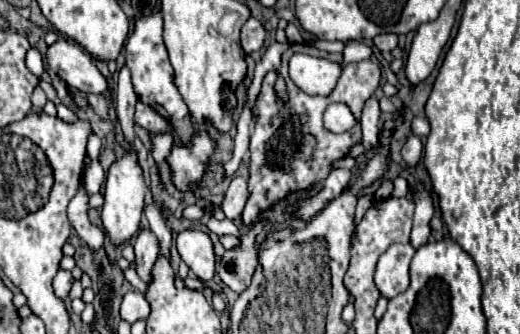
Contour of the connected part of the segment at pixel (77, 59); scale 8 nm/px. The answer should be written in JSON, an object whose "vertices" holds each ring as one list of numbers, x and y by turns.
{"vertices":[[57,39,47,47,47,65,59,75,71,89,83,93,103,93,107,89,105,77,99,73,95,61,75,43,67,39]]}

